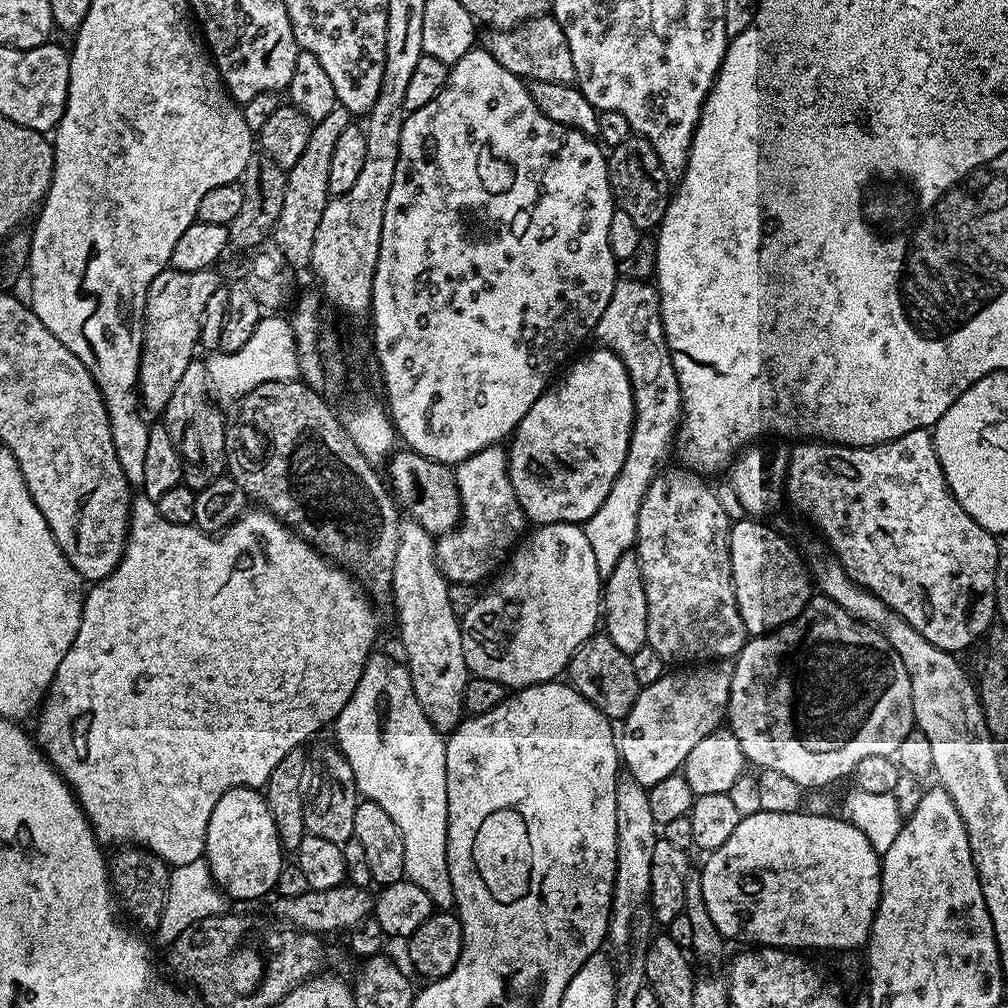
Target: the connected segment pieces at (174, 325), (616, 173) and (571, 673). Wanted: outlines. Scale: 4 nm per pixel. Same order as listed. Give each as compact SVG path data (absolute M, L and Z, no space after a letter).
M169 266L150 282L144 307L144 352L140 355L138 385L138 395L149 413L163 413L174 394L174 386L182 382L186 366L190 366L198 352L206 302L210 302L210 294L221 291L221 288L220 276L212 268L183 272Z
M635 134L626 138L617 148L611 149L607 157L608 181L615 207L624 211L624 216L636 228L655 230L660 227L666 214L670 195L670 182L658 162L654 146L645 136Z
M593 634L589 640L582 642L582 646L578 646L578 650L574 650L566 669L566 680L582 694L582 698L590 701L613 722L622 722L628 717L641 690L630 666L630 655L618 650L605 634Z

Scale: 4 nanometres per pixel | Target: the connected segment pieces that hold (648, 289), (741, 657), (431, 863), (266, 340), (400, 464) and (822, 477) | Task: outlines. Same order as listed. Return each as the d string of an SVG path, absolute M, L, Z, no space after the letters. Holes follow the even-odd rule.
M617 279L614 294L598 318L594 336L603 347L609 348L626 366L634 398L634 418L632 433L627 448L623 449L624 461L604 496L600 505L591 509L582 527L594 550L594 562L598 562L601 577L607 577L618 565L618 560L633 549L636 543L638 510L646 490L658 475L660 463L674 448L674 437L680 427L682 409L678 374L672 365L672 355L668 353L666 334L660 317L660 293L655 283L647 280Z
M816 594L811 597L811 600L802 609L794 619L782 625L775 631L768 632L764 635L753 635L751 638L745 640L742 650L734 658L732 666L732 681L730 682L730 698L728 699L728 710L726 713L727 727L734 734L734 738L738 738L738 746L742 746L742 754L745 761L749 765L757 764L757 769L760 770L778 770L778 774L786 774L786 778L790 778L793 782L798 782L801 789L808 790L808 788L820 788L823 784L832 784L835 780L840 780L843 776L851 777L862 758L873 757L875 755L884 755L888 757L895 757L898 745L902 743L902 738L906 738L906 734L910 734L914 730L914 721L912 719L912 695L910 694L910 674L906 674L906 666L902 666L902 658L898 658L896 651L890 646L890 642L886 642L886 638L882 633L877 632L876 629L871 628L868 624L863 624L861 620L855 620L854 617L846 610L842 610L842 606L838 606L833 600L828 600L823 594Z
M380 650L373 651L369 656L362 670L362 678L358 678L354 694L350 694L350 702L346 702L346 706L342 706L342 710L336 715L334 740L344 753L346 762L350 762L350 770L354 770L357 793L363 799L378 802L378 806L382 806L382 810L390 814L394 826L398 826L402 842L406 846L406 879L414 882L414 886L419 886L421 890L426 890L437 909L448 910L453 907L454 901L448 873L445 737L436 731L426 714L422 714L422 706L418 706L418 698L414 698L407 663L397 660Z
M280 314L265 315L258 322L258 330L250 337L250 342L242 346L240 352L217 351L206 360L208 379L213 389L224 396L242 398L250 390L262 386L262 382L294 380L300 376L300 356L296 352L296 339L291 323Z
M397 450L388 457L386 480L399 507L418 522L433 537L447 535L460 523L461 498L458 494L455 471L411 450ZM404 451L404 452L403 452ZM408 511L408 512L407 512Z
M915 428L910 434L902 434L896 440L889 440L887 444L874 444L870 448L852 448L849 444L834 444L831 442L800 442L796 449L786 460L784 473L784 491L786 504L796 512L801 512L810 523L828 539L832 547L831 555L835 557L844 572L856 581L861 588L872 592L880 601L893 608L911 628L918 630L922 638L934 642L942 650L953 654L960 654L963 648L968 648L972 643L979 641L994 623L996 616L996 563L1000 545L993 533L987 532L954 498L948 488L942 466L938 462L936 447L932 441L932 432L926 428Z

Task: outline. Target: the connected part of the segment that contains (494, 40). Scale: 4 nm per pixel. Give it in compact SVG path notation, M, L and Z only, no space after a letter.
M551 14L537 16L511 30L488 30L482 36L482 47L510 74L519 76L525 82L562 82L576 84L574 58L570 58L570 42L566 42L566 34L562 34L562 26L558 26Z

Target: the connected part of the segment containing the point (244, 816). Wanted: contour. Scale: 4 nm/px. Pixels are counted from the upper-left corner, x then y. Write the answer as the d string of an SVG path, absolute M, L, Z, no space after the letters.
M235 788L218 798L206 826L203 859L207 861L213 881L225 897L260 900L275 889L278 874L286 863L286 853L280 847L278 830L263 791Z

